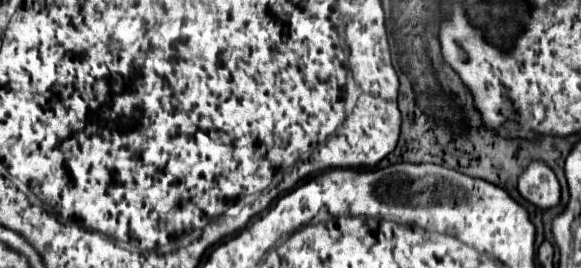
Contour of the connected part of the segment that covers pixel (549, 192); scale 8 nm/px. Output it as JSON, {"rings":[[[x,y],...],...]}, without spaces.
{"rings":[[[532,162],[518,180],[520,194],[534,206],[546,210],[560,202],[560,184],[554,172],[544,162]]]}

